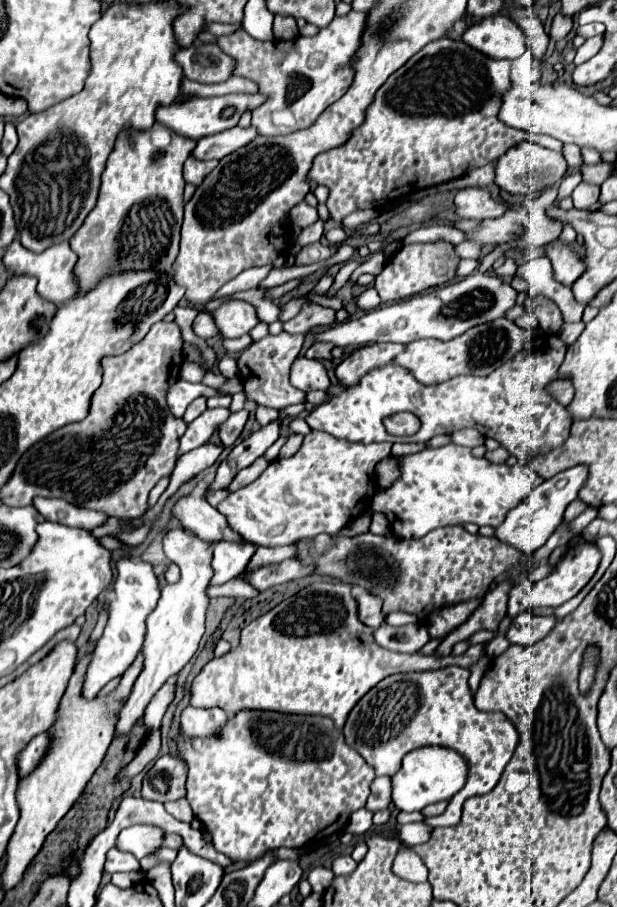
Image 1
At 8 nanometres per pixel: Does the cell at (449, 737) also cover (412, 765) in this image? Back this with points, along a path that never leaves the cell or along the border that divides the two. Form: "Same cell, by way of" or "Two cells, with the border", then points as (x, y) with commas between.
Two cells, with the border (395, 775), (402, 766), (403, 758), (414, 749), (425, 747), (426, 745), (441, 745), (443, 748), (452, 748), (455, 749), (455, 752), (461, 753)

